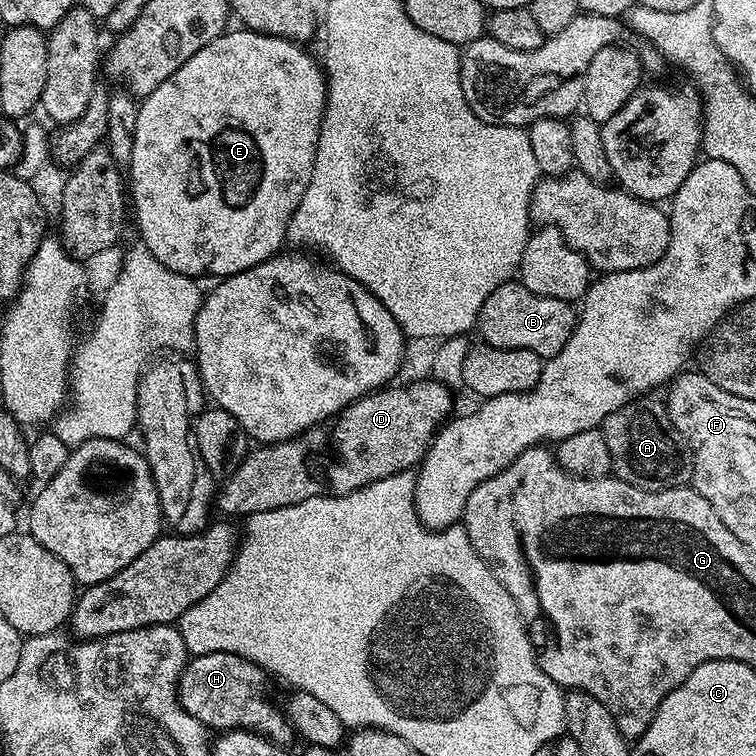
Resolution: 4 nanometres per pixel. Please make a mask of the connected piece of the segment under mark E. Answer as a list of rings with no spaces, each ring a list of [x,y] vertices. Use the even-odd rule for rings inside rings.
[[[239,30],[240,32],[232,31],[225,31],[223,36],[214,38],[214,42],[210,42],[210,46],[202,46],[202,50],[198,50],[198,54],[194,54],[194,58],[186,58],[186,62],[182,62],[182,66],[178,66],[178,70],[174,70],[174,74],[170,74],[170,78],[166,78],[166,82],[162,82],[162,86],[158,86],[158,90],[154,90],[149,96],[143,97],[139,101],[138,130],[134,130],[134,150],[132,151],[132,163],[130,165],[130,171],[132,171],[132,180],[130,176],[130,204],[131,207],[132,204],[136,207],[136,224],[140,227],[139,239],[148,247],[150,254],[154,254],[154,258],[158,258],[158,262],[162,262],[162,266],[166,266],[183,276],[191,276],[193,278],[201,278],[200,276],[216,276],[215,278],[233,276],[239,272],[250,270],[262,262],[266,262],[281,251],[280,243],[282,245],[285,243],[290,218],[294,214],[294,210],[298,210],[298,206],[302,202],[302,194],[306,194],[306,186],[310,186],[310,178],[314,170],[314,154],[318,146],[318,134],[322,126],[322,118],[324,117],[324,104],[328,101],[326,73],[321,61],[317,57],[315,60],[304,49],[307,47],[301,46],[295,40],[288,40],[285,36],[267,36],[261,32],[250,32],[247,30]]]

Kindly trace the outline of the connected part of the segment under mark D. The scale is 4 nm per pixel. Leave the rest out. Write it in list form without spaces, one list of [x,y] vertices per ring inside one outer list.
[[[429,378],[404,386],[388,386],[361,396],[338,414],[331,425],[331,434],[325,427],[309,428],[294,439],[282,443],[259,445],[251,449],[242,463],[219,485],[214,496],[214,504],[228,516],[247,518],[253,512],[278,510],[294,506],[306,498],[315,496],[345,496],[370,482],[390,478],[390,474],[409,471],[424,459],[429,444],[432,443],[438,429],[453,415],[453,389],[439,381]]]

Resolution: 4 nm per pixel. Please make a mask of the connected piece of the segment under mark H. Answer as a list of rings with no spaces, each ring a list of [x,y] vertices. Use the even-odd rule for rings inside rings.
[[[215,652],[214,654],[192,656],[189,659],[180,675],[176,693],[180,699],[182,710],[186,710],[186,714],[190,714],[190,718],[198,718],[198,722],[202,722],[204,727],[209,730],[215,730],[217,733],[247,730],[256,732],[260,736],[266,736],[281,746],[291,745],[291,740],[294,740],[293,730],[288,725],[288,718],[278,704],[268,697],[268,683],[270,683],[269,677],[254,662],[243,660],[241,656],[234,654]]]

